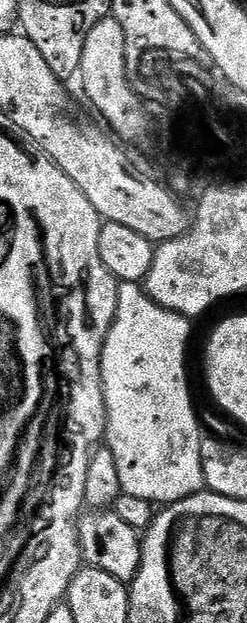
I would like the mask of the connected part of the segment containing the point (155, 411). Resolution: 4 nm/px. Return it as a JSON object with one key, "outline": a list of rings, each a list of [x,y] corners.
{"outline":[[[122,282],[116,287],[118,302],[116,319],[104,337],[100,353],[100,387],[104,397],[104,423],[102,429],[108,437],[106,448],[114,458],[121,491],[130,497],[151,504],[171,504],[189,498],[205,489],[200,460],[200,422],[192,407],[192,394],[188,391],[188,370],[184,367],[184,353],[188,350],[188,337],[193,323],[183,314],[166,310],[144,293],[139,282]]]}

